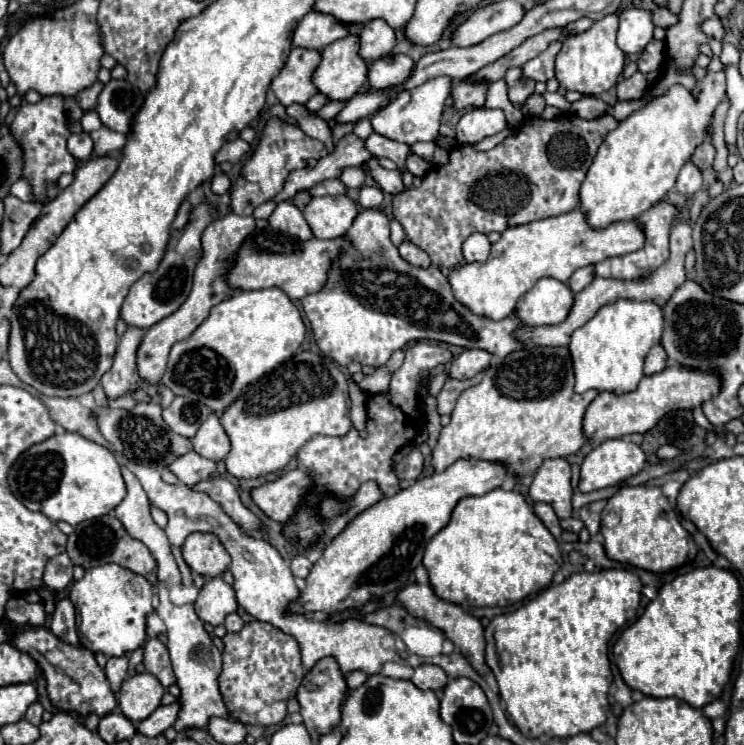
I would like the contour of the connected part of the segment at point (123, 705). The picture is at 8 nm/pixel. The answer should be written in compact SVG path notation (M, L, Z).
M136 673L126 679L120 687L120 709L130 721L146 719L158 705L164 695L162 683L152 673Z

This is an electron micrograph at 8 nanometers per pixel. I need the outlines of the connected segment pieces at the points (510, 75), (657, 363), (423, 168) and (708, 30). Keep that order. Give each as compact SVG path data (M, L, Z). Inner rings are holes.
M510 67L506 71L506 81L508 81L508 95L514 105L522 105L524 99L534 91L534 81L522 81L520 79L522 69L520 67Z
M658 343L650 349L648 357L646 357L646 365L644 365L644 373L646 375L654 375L658 371L662 371L668 365L668 355L664 351L664 347Z
M412 155L412 157L408 157L408 161L406 161L406 167L408 167L408 171L410 171L414 177L424 177L430 165L428 165L428 163L424 163L420 157Z
M718 17L704 19L704 21L700 23L700 29L702 29L706 35L714 37L714 39L722 39L722 37L724 37L724 27L722 27L722 23L720 23Z

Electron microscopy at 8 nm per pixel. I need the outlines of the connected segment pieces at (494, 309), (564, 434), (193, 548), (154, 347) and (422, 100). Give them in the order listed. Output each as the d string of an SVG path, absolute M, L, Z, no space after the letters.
M574 209L558 217L508 227L500 241L492 245L492 253L486 263L460 265L452 269L448 279L456 299L460 299L460 303L468 309L490 319L504 319L514 311L516 301L530 291L538 279L552 277L566 283L576 269L596 265L606 257L638 251L644 247L644 241L644 229L636 219L616 221L608 227L592 227L586 213L582 209Z
M526 347L512 351L498 365L488 367L484 379L478 385L466 389L460 395L450 415L452 421L442 427L438 435L431 465L435 471L444 471L456 459L486 459L508 465L518 477L532 475L544 459L566 457L590 441L582 429L582 421L588 405L596 397L596 389L590 389L582 395L574 391L574 367L568 347Z
M190 533L182 545L182 557L194 573L216 577L230 565L230 555L214 533Z
M230 213L230 215L222 217L222 219L216 219L206 227L206 231L202 233L204 255L202 255L200 263L196 265L196 271L194 271L192 293L182 303L182 307L178 311L174 311L168 319L162 319L160 323L146 329L146 335L142 339L142 343L140 343L140 347L138 347L138 373L140 373L140 377L144 381L148 381L150 385L158 385L160 375L164 373L164 367L168 363L170 347L176 341L186 339L208 317L208 311L216 303L220 303L220 301L224 301L224 299L228 299L232 295L232 291L224 283L224 275L232 267L234 255L236 255L240 243L252 231L254 231L254 217L240 217L240 215L234 215L234 213Z
M436 77L426 81L424 85L418 85L414 89L402 89L396 93L394 99L390 99L382 109L378 109L372 117L370 123L378 135L384 135L394 141L402 143L416 143L416 141L436 141L438 137L438 127L440 127L440 117L444 103L450 95L450 77Z

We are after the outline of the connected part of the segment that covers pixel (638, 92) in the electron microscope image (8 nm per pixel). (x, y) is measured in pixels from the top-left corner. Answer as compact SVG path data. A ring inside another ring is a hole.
M636 71L630 79L622 79L618 83L618 99L620 101L632 101L632 99L642 99L642 95L646 93L646 77Z

